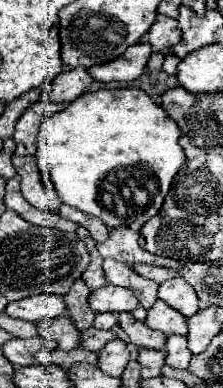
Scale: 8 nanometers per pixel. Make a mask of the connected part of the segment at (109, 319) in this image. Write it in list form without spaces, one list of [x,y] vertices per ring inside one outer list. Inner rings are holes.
[[[107,312],[107,314],[95,314],[95,320],[93,320],[93,328],[99,328],[99,330],[111,330],[113,326],[117,324],[117,316]]]

